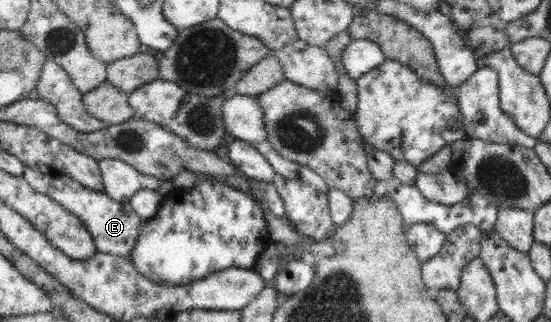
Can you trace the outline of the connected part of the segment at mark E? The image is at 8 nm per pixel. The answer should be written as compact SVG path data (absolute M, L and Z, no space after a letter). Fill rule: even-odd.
M25 166L23 178L37 193L48 195L66 211L73 213L84 223L84 227L91 233L94 243L100 252L107 254L130 256L136 247L136 239L140 235L141 217L131 209L129 203L117 203L103 192L96 192L84 187L71 177L45 174L34 168Z

